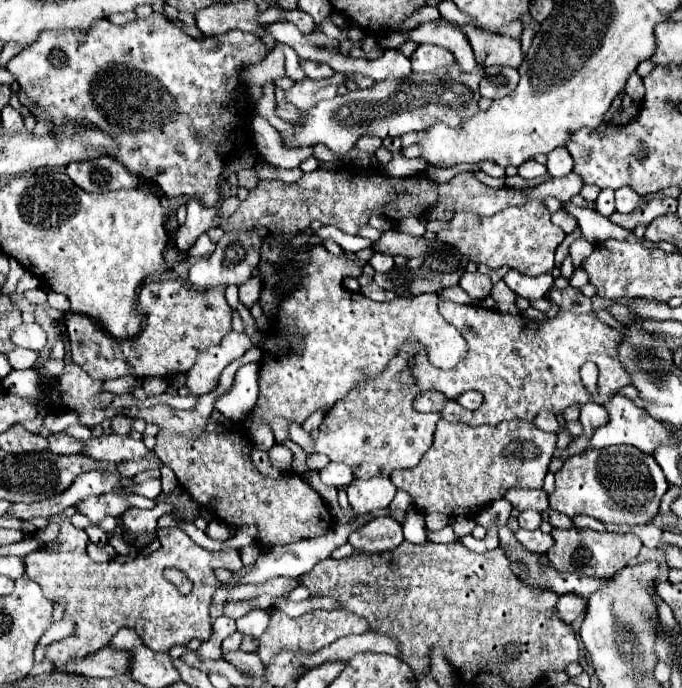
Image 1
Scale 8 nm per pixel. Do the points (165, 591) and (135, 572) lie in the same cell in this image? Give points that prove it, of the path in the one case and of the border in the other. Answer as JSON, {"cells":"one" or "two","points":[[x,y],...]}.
{"cells":"one","points":[[150,579]]}

